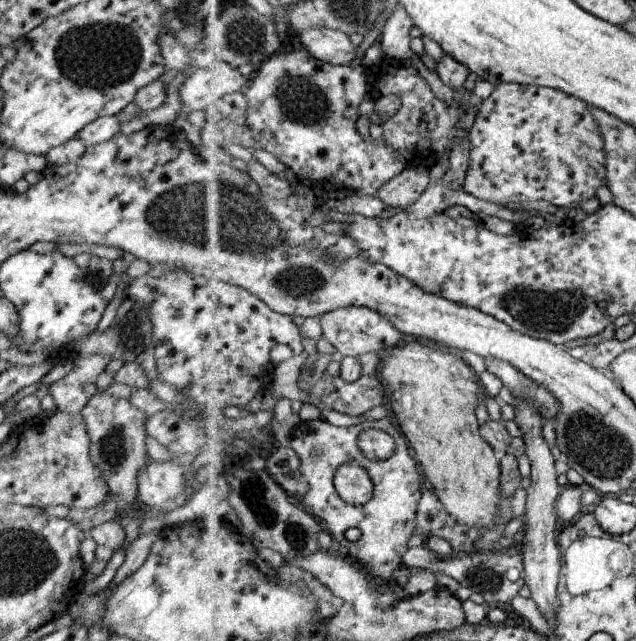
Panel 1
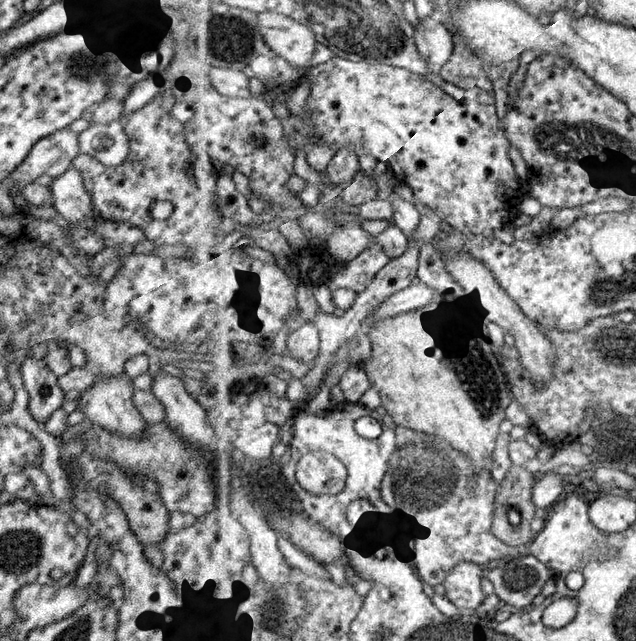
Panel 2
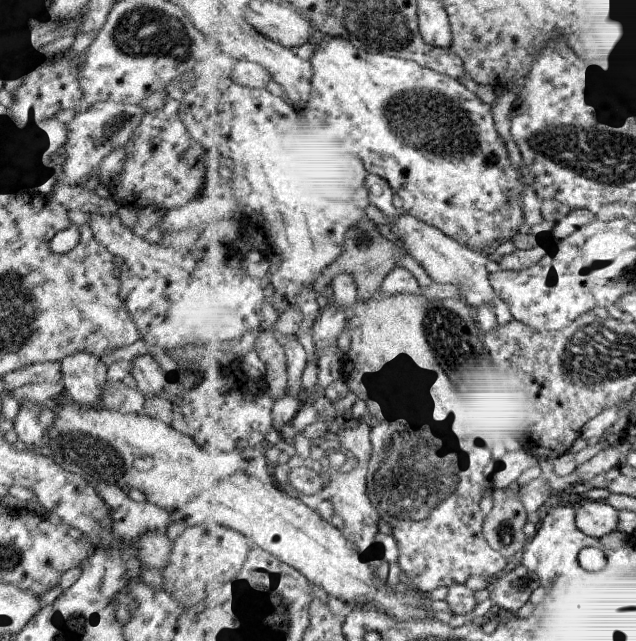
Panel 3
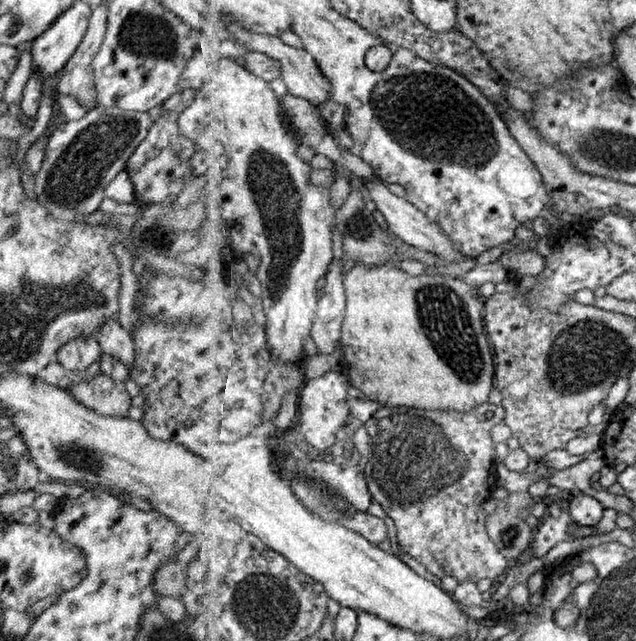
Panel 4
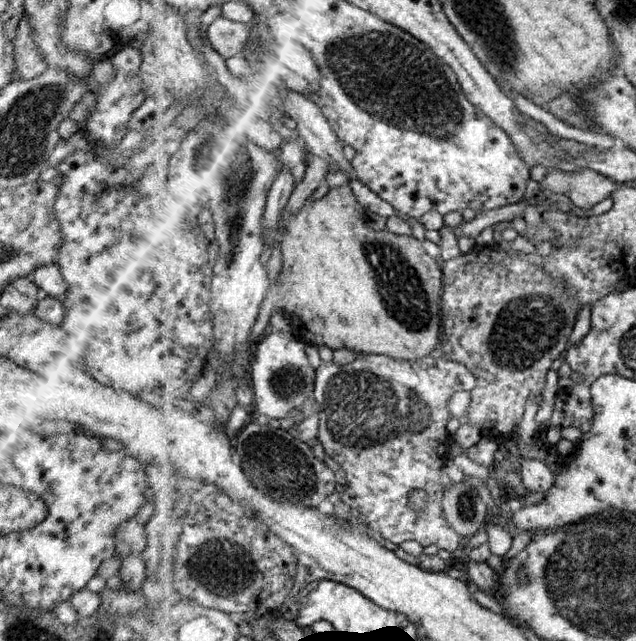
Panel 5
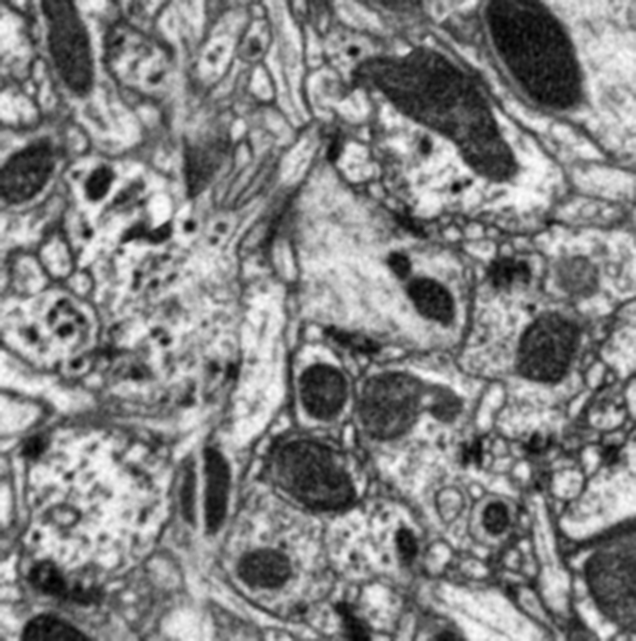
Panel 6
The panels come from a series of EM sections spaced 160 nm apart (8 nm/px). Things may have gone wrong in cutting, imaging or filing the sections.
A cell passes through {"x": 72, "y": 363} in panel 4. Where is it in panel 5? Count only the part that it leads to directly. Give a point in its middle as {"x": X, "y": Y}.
{"x": 21, "y": 295}

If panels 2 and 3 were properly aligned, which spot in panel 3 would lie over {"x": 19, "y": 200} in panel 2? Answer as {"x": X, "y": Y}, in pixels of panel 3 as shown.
{"x": 30, "y": 193}

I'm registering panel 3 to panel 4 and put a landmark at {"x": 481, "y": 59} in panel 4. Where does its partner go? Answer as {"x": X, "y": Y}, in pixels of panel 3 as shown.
{"x": 481, "y": 68}

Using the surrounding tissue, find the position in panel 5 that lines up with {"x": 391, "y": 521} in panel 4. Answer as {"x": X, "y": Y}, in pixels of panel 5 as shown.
{"x": 345, "y": 483}

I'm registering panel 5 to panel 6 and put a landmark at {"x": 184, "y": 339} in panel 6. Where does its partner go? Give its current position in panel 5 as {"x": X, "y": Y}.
{"x": 153, "y": 333}

